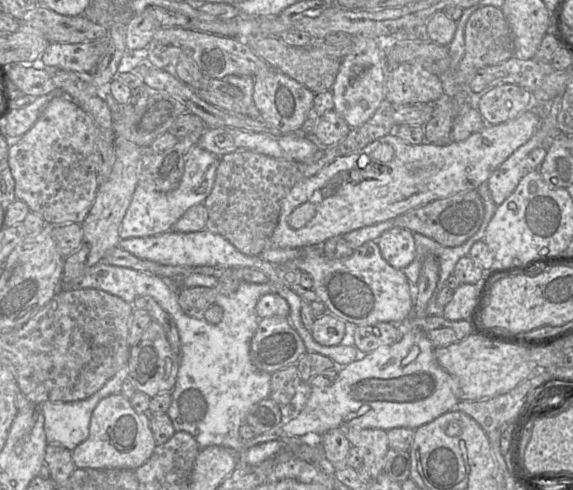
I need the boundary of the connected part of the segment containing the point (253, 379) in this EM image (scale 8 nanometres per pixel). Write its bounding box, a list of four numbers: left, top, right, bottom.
[166,282,273,463]

